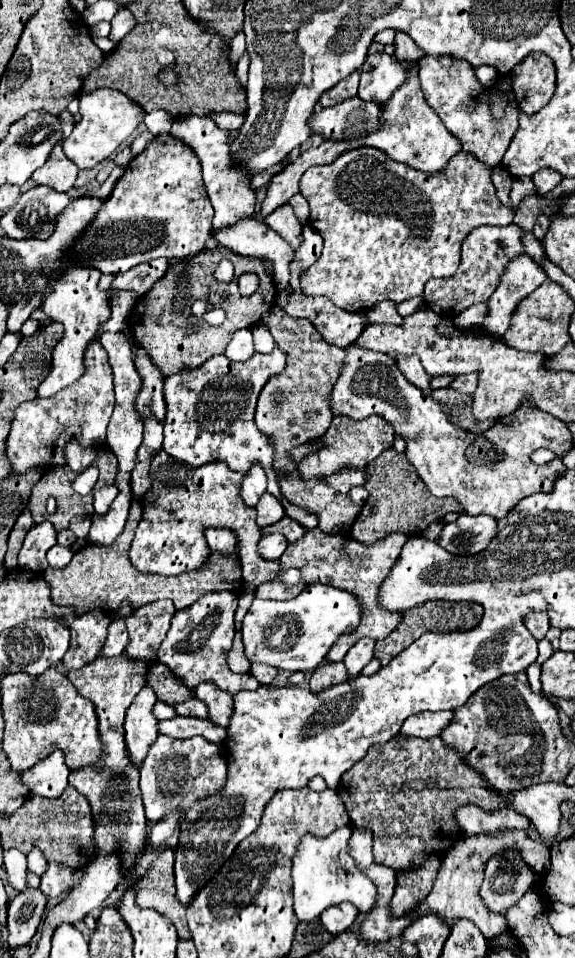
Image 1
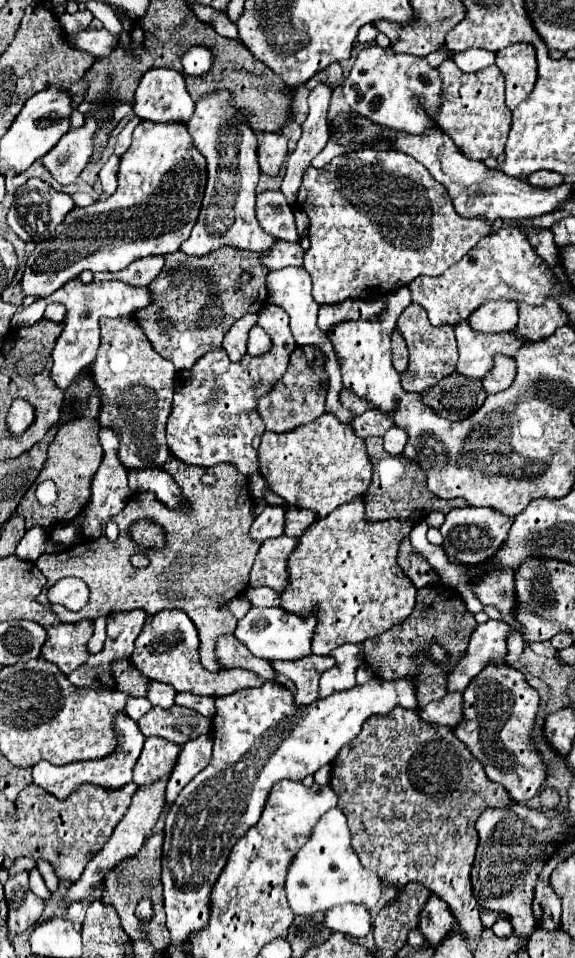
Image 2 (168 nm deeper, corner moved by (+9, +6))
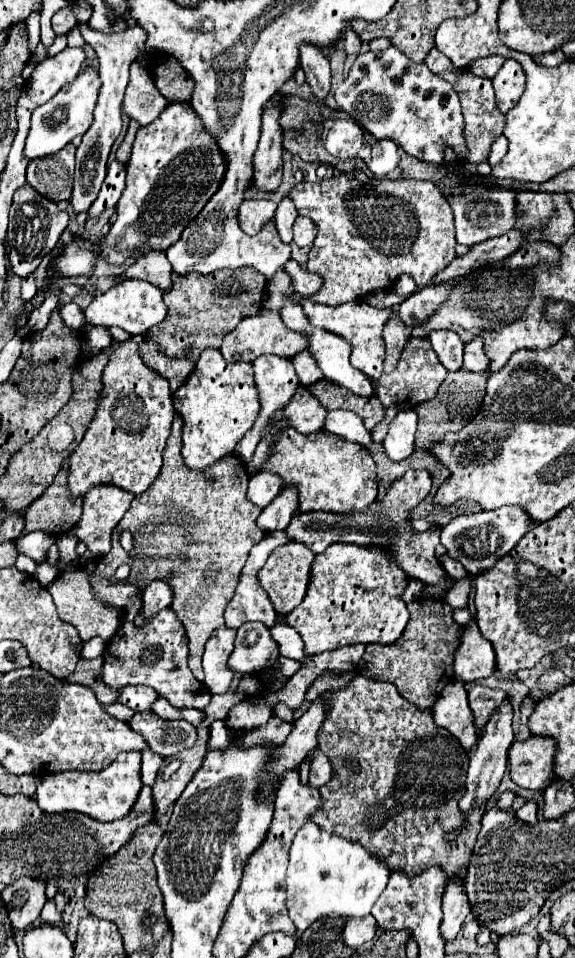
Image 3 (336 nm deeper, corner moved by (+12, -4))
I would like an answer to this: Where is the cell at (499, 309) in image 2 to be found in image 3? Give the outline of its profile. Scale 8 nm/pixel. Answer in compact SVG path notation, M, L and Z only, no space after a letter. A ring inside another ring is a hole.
M474 337L464 347L464 367L470 371L484 371L486 369L486 355L482 349L482 337Z

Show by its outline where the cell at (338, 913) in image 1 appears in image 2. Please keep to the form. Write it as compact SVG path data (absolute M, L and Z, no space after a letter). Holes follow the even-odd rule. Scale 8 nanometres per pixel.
M339 905L327 911L325 923L331 931L339 931L349 937L365 937L371 931L371 915L361 905Z

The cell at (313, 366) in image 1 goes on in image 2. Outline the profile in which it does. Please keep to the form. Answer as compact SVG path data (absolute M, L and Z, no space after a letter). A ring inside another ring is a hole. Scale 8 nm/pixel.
M297 347L291 355L291 363L281 377L281 381L257 401L257 409L265 421L267 431L285 433L297 425L311 423L325 413L325 395L327 395L327 373L325 359L315 347Z

